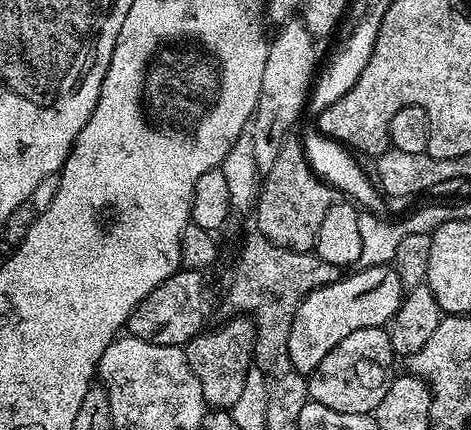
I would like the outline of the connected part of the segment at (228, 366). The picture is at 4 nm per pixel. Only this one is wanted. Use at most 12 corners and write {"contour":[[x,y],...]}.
{"contour":[[227,318],[185,345],[208,409],[230,410],[255,329]]}

